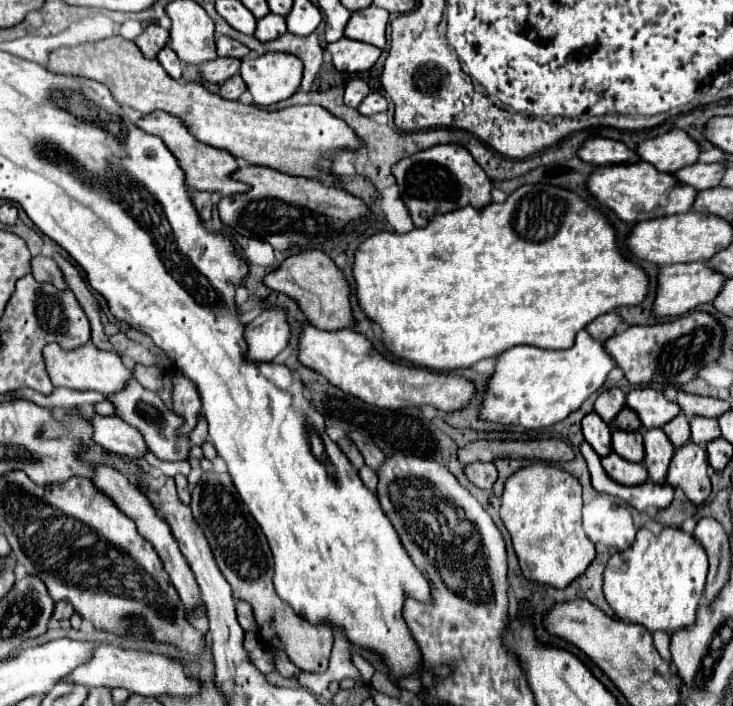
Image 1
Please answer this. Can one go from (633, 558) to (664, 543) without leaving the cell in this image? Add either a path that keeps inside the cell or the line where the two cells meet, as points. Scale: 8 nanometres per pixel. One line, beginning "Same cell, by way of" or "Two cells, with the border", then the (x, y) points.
Same cell, by way of (641, 563)

